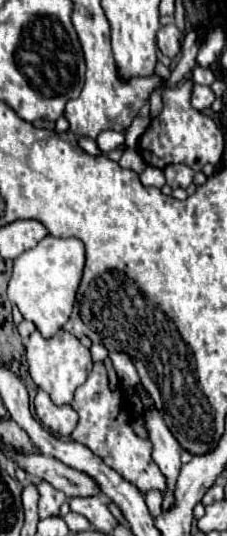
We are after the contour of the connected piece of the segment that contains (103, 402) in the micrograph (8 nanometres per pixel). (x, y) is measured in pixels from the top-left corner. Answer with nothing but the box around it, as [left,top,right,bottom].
[70,362,166,494]

